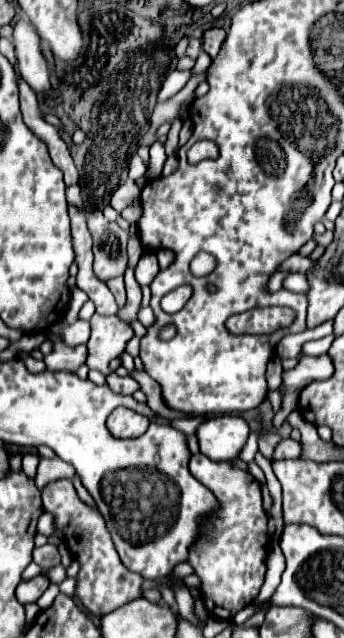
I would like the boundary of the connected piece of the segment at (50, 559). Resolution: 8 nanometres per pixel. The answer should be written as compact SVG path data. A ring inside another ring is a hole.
M45 544L41 548L33 550L33 562L37 562L43 568L51 568L59 564L59 552L55 544Z

